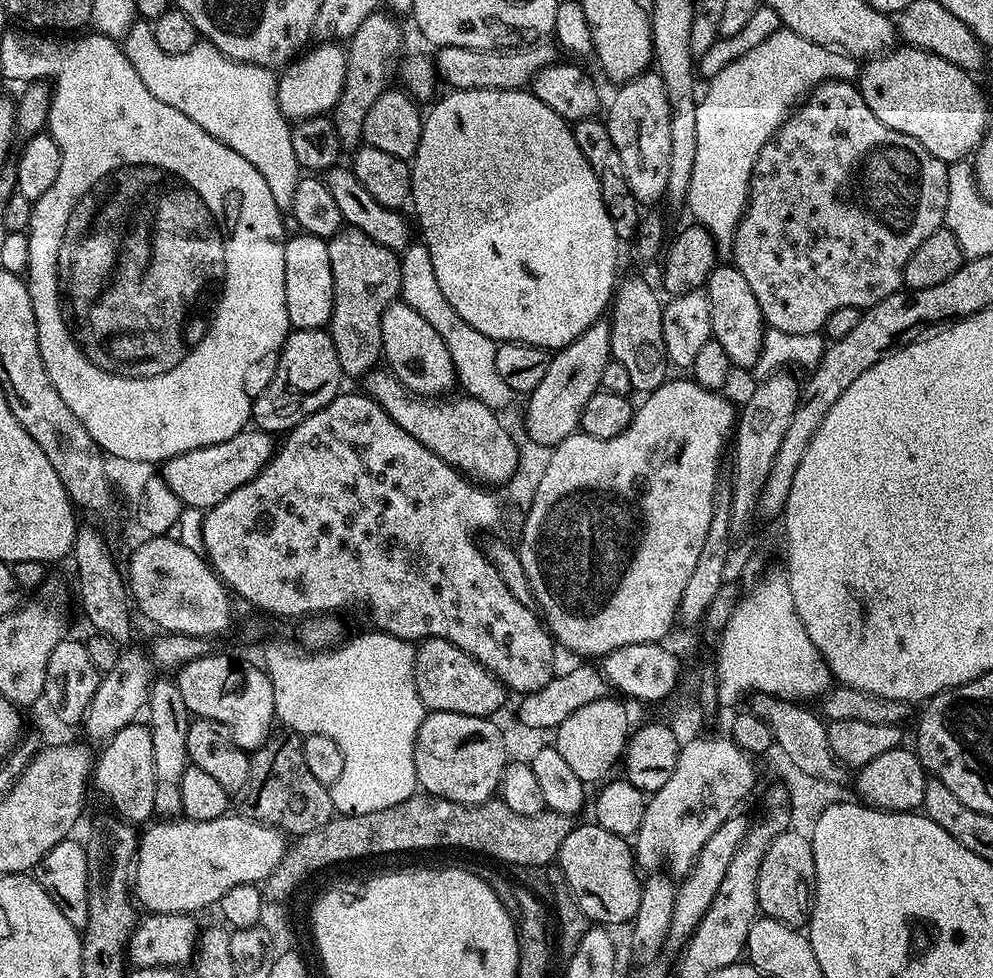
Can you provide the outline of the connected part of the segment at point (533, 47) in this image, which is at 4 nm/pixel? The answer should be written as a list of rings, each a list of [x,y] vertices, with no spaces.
[[[532,42],[527,46],[515,48],[463,48],[462,46],[446,46],[439,49],[434,56],[436,75],[441,81],[449,84],[452,90],[524,90],[531,85],[534,74],[547,64],[557,63],[558,48],[552,42]]]

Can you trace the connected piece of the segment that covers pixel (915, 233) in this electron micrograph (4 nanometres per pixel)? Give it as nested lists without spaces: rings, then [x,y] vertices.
[[[827,80],[825,84],[816,85],[808,93],[803,103],[789,115],[788,119],[784,121],[784,125],[766,142],[766,146],[762,146],[762,150],[758,154],[756,165],[752,171],[752,181],[750,182],[750,190],[748,191],[748,209],[744,211],[744,217],[741,218],[738,230],[734,234],[730,245],[730,251],[732,251],[730,260],[740,271],[742,278],[746,278],[747,284],[750,285],[750,290],[754,290],[754,298],[758,298],[758,306],[762,310],[764,323],[768,328],[785,332],[788,335],[814,335],[823,329],[826,318],[830,318],[830,314],[834,314],[834,310],[842,310],[842,306],[850,306],[851,308],[859,308],[861,310],[872,308],[878,302],[882,302],[882,298],[890,298],[890,294],[901,291],[904,283],[904,267],[910,258],[910,254],[914,254],[914,250],[918,250],[918,246],[922,246],[922,242],[926,242],[926,238],[930,238],[930,234],[934,234],[942,227],[947,209],[948,164],[945,161],[934,158],[934,154],[930,154],[930,150],[926,150],[926,146],[922,146],[922,142],[910,138],[910,134],[902,134],[898,130],[890,130],[890,126],[886,126],[886,122],[878,122],[878,118],[874,118],[874,110],[870,110],[870,106],[866,106],[860,89],[855,83],[846,80]]]

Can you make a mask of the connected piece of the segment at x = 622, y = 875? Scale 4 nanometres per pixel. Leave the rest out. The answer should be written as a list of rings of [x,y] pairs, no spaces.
[[[594,822],[577,823],[562,842],[558,865],[563,883],[570,886],[572,896],[582,906],[589,921],[600,926],[627,925],[638,914],[641,877],[638,875],[634,848],[625,837],[610,834]]]

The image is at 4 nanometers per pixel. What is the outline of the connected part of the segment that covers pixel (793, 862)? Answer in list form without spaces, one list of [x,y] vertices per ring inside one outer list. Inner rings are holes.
[[[795,830],[783,832],[770,842],[770,850],[766,850],[766,858],[762,858],[762,870],[758,870],[759,911],[784,924],[807,925],[815,890],[816,871],[811,839]]]

